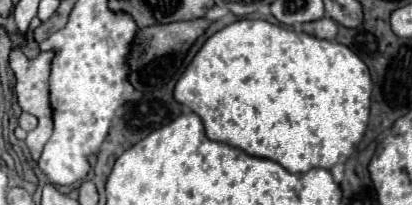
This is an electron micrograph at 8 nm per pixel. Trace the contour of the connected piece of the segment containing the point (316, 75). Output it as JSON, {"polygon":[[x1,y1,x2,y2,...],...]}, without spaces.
{"polygon":[[243,18,243,20,237,20,229,26,225,26,223,30,215,32,211,38,205,40,201,50,195,54,191,64,185,68,185,72,177,80,175,100,179,104,191,108,203,120,209,140,235,146,235,148,239,148,239,150,243,150,251,156,257,156,257,158,273,160,273,162,281,164,287,172,307,172,311,168,327,168,329,170,331,166,345,162,353,154,355,146,361,142,361,138,367,130,369,104,371,104,371,76,369,76,369,70,367,70,365,62,357,54,353,54,347,46,343,46,335,40,321,40,321,38,309,36,305,32,295,32,295,30,283,28,279,24,271,24,267,20,247,20,247,18]]}

